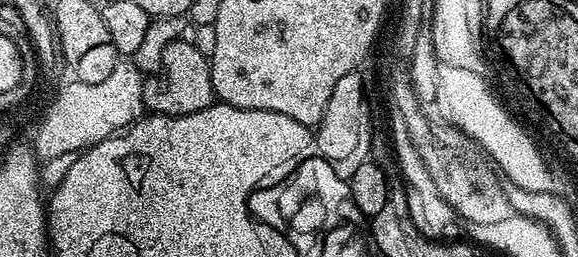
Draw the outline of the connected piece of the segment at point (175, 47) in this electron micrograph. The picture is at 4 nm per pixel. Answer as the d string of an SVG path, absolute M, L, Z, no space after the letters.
M192 40L172 41L163 51L161 68L146 80L143 87L143 103L150 114L163 117L182 117L195 111L203 111L214 104L215 94L209 70L210 58L204 57L193 45Z

